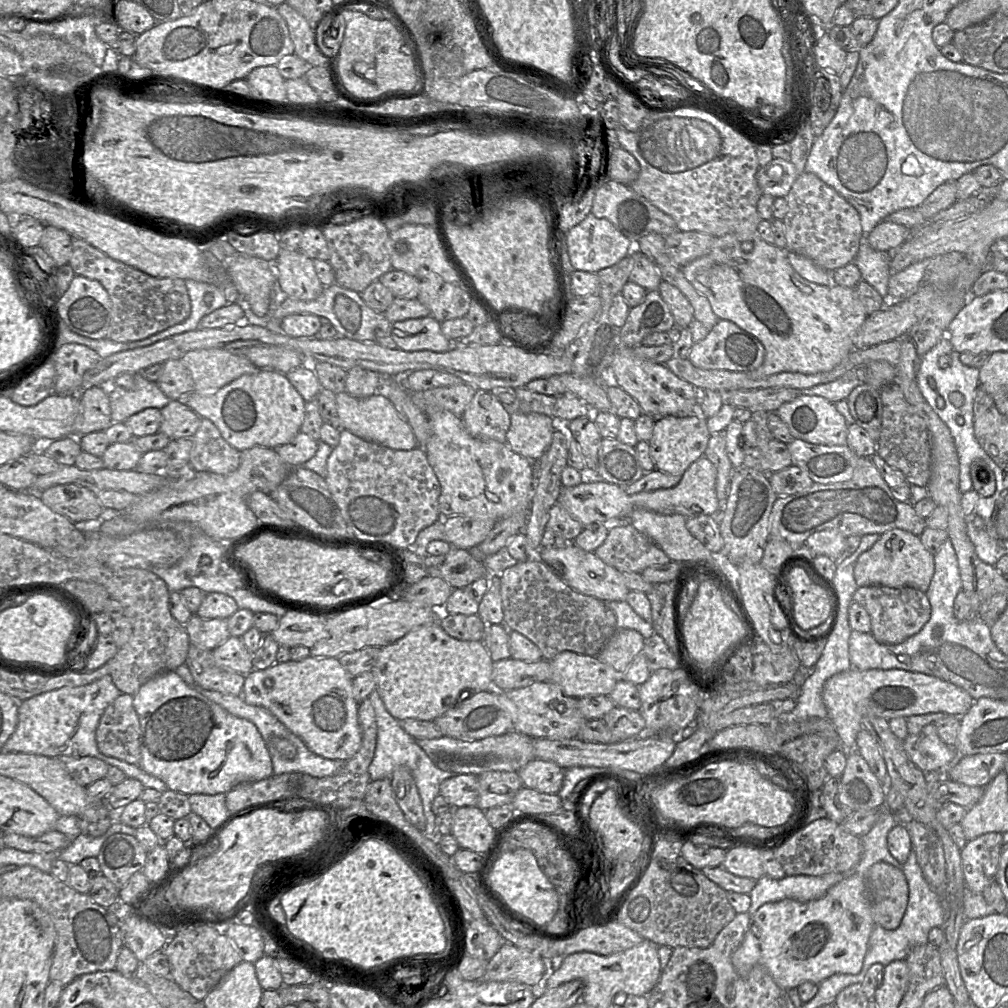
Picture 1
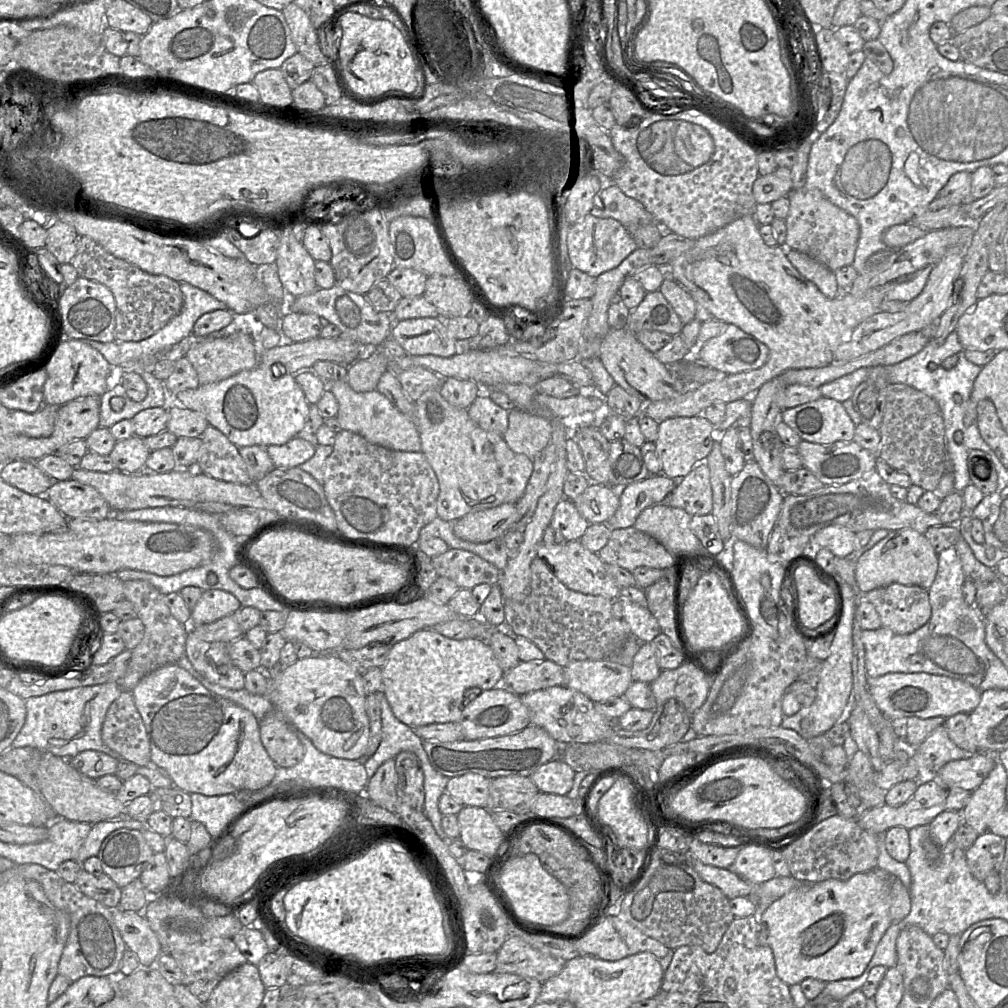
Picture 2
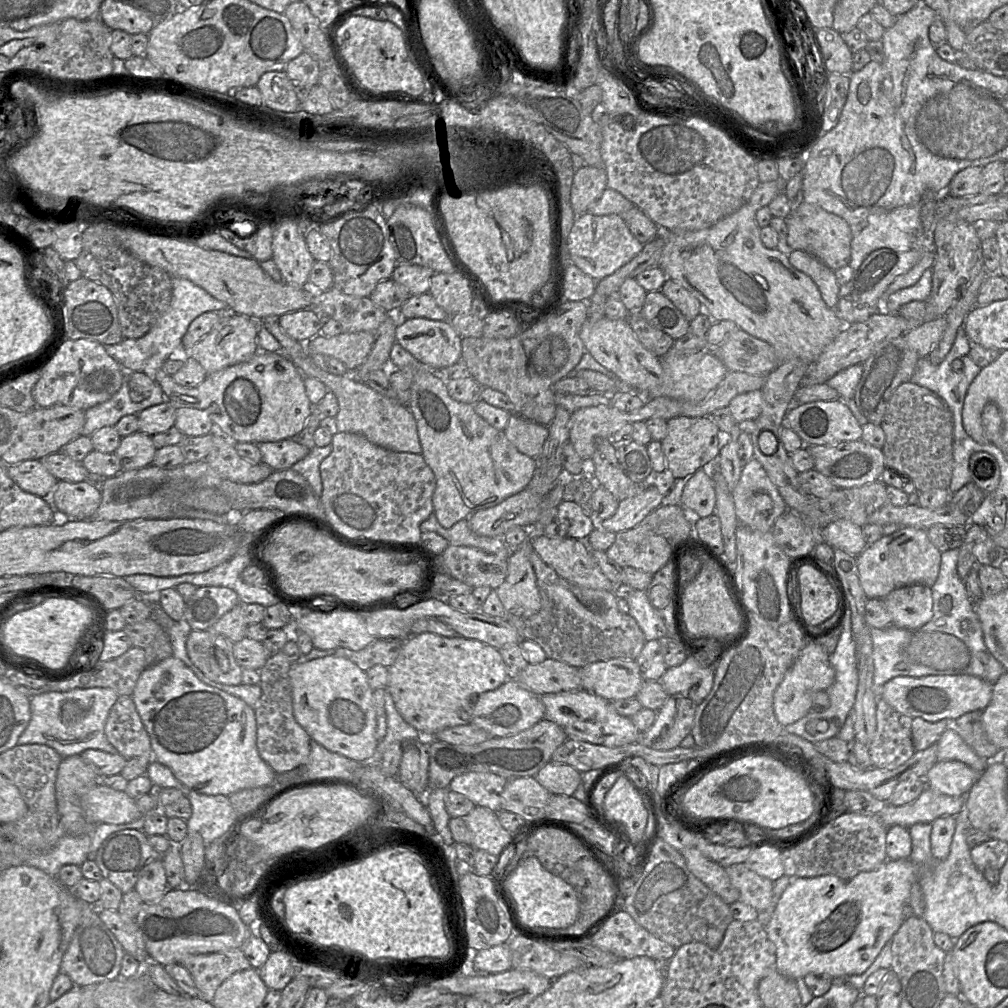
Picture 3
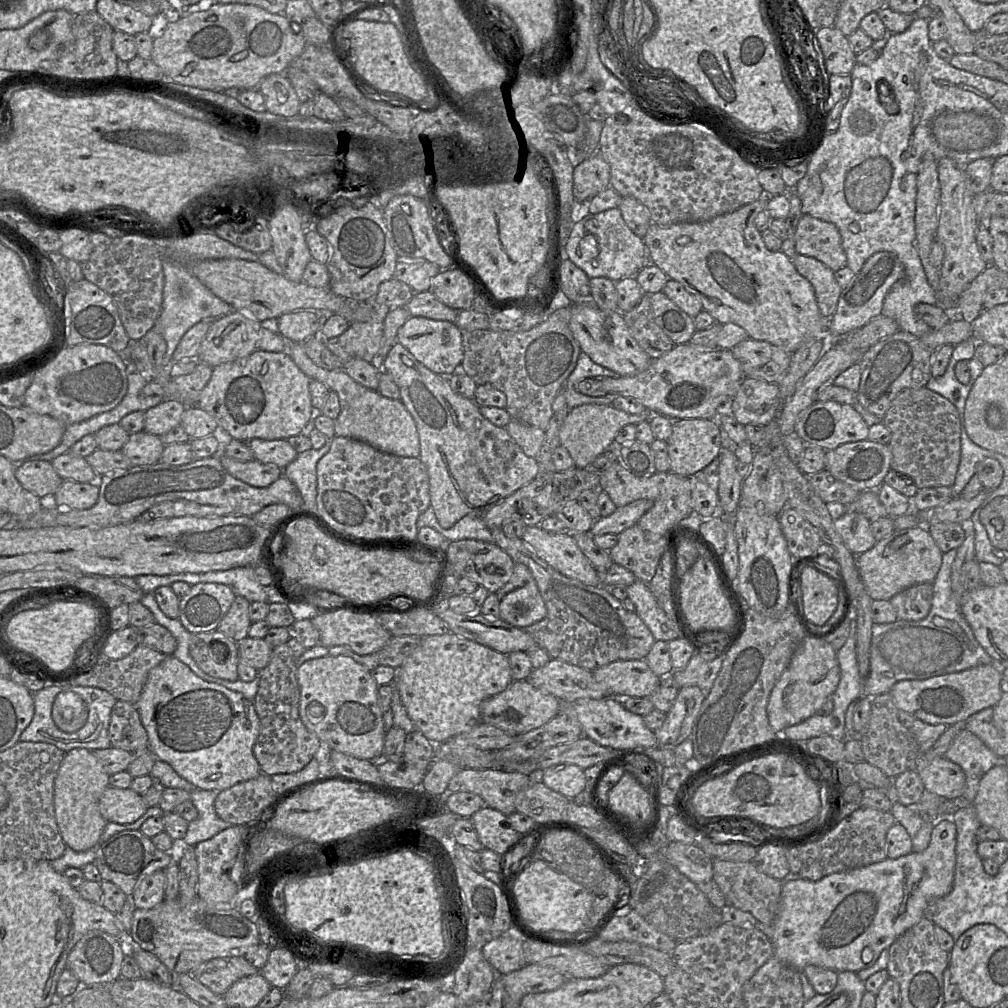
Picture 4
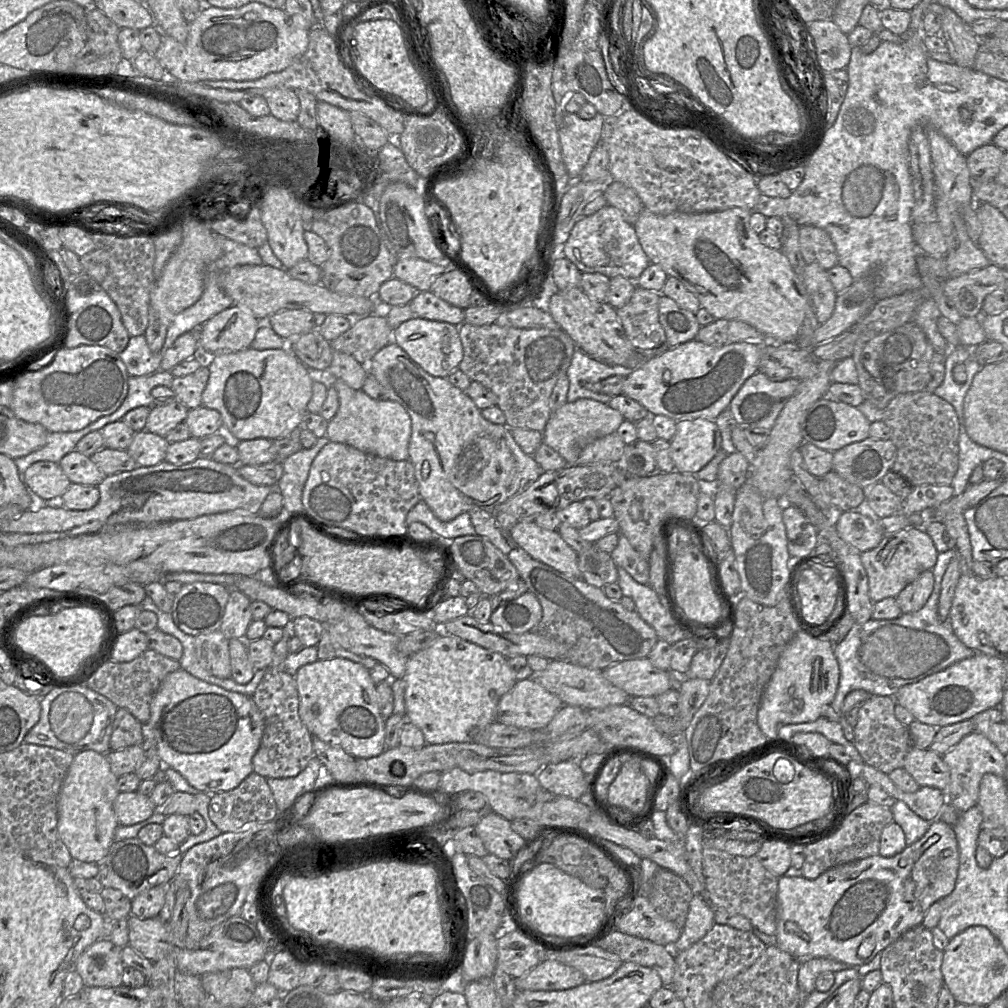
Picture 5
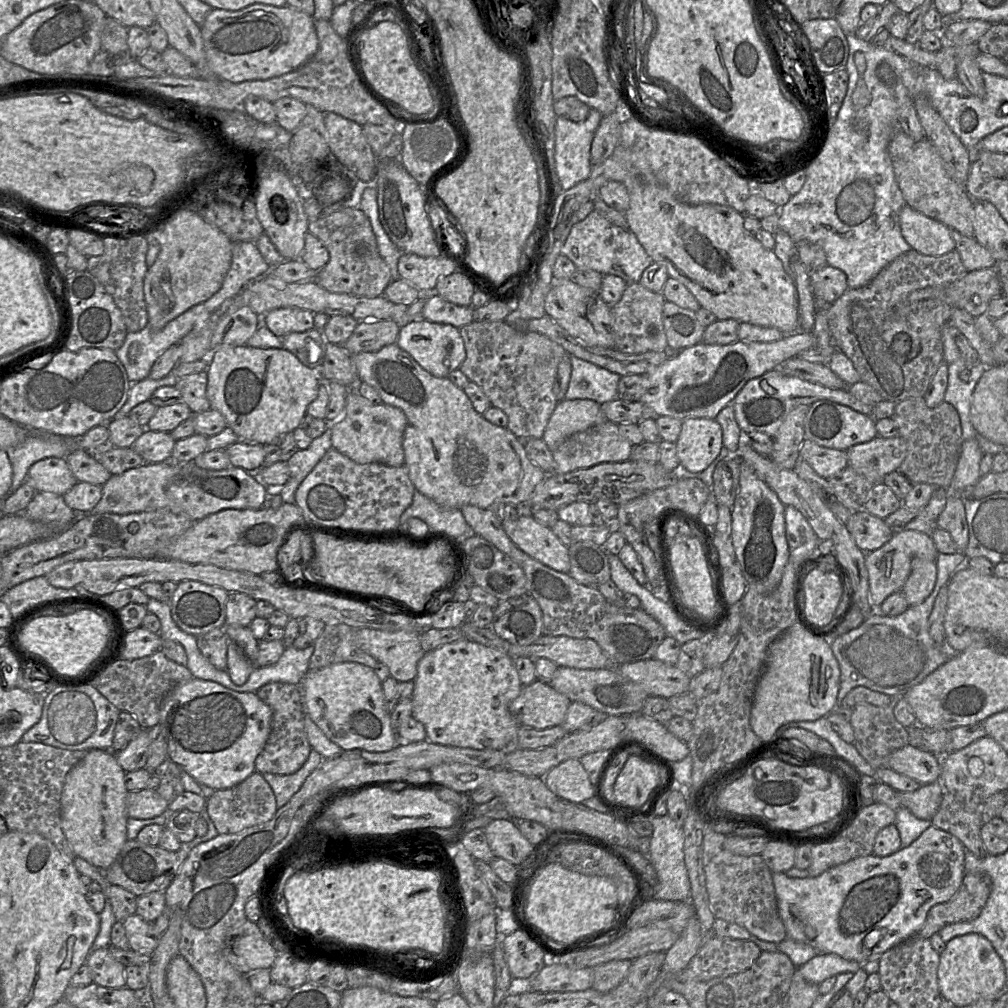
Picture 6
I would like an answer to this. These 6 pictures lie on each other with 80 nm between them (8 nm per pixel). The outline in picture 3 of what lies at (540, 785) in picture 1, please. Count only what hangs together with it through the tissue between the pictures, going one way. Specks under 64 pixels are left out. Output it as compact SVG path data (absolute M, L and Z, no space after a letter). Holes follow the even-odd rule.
M550 761L535 778L551 794L573 796L582 781L582 773L568 764Z

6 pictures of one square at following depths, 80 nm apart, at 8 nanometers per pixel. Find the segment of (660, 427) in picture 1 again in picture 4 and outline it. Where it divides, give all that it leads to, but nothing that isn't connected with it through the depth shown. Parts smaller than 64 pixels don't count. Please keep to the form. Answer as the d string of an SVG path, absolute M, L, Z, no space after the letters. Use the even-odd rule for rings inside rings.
M717 419L674 420L672 434L667 440L670 472L693 476L719 455L721 447Z

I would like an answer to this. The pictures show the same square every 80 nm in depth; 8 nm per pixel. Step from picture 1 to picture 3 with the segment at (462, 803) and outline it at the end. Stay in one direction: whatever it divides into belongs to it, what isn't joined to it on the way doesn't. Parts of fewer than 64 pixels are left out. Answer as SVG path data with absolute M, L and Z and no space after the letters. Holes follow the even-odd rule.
M466 772L454 777L448 790L463 794L476 806L502 811L502 793L508 779L491 772Z

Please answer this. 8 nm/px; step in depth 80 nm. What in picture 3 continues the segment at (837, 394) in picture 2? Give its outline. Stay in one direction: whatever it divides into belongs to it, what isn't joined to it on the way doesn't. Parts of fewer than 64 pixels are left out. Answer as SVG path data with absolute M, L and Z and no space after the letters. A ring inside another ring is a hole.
M857 364L840 371L826 382L828 386L838 392L842 402L848 406L861 426L869 423L854 401L855 390L862 377L862 373L862 364Z

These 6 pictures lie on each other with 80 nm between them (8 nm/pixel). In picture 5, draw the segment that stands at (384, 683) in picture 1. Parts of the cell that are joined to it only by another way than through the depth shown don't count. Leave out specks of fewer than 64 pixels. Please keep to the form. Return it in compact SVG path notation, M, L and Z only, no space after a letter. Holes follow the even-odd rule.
M442 631L440 632L439 637L434 640L434 642L429 647L408 657L403 679L406 683L404 700L407 721L411 722L422 731L426 744L445 744L449 742L476 742L476 734L481 732L489 724L497 720L497 707L501 697L509 690L511 690L517 682L506 657L504 657L500 653L490 651L475 643L471 643L457 636L450 635Z

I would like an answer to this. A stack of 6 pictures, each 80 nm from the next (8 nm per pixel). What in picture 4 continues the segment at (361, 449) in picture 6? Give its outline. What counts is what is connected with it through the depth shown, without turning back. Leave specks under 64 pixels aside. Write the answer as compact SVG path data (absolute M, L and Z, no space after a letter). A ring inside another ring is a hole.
M286 342L286 352L311 380L325 384L339 398L340 413L335 421L335 436L366 442L373 448L399 457L419 457L420 442L415 421L401 400L382 396L354 381L345 371L326 370L316 364L305 353L302 343Z

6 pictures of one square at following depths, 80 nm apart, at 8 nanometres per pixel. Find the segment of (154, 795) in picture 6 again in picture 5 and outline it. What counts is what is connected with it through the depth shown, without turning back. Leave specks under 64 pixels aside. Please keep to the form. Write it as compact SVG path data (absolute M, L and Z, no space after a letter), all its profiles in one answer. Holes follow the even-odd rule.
M119 792L113 802L113 810L119 825L130 826L152 816L157 808L149 795L135 792Z

